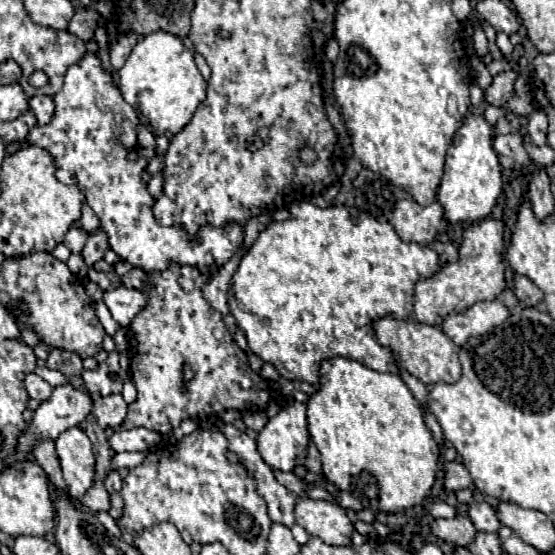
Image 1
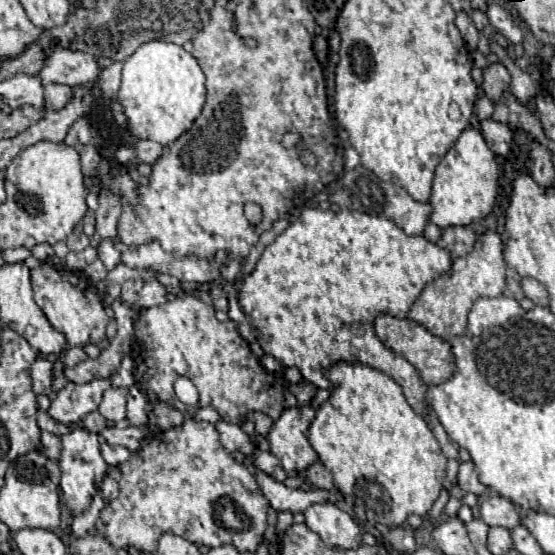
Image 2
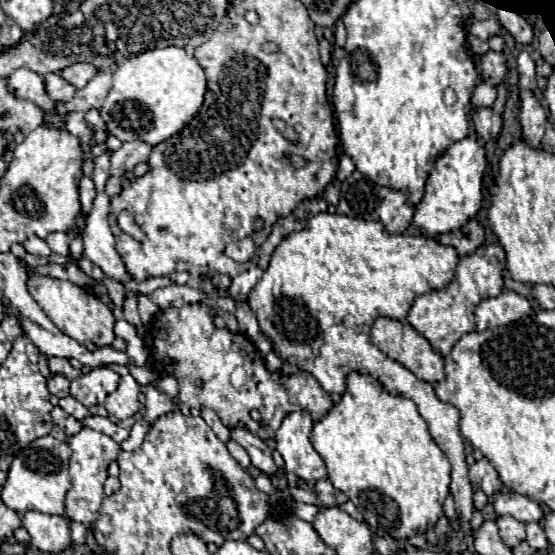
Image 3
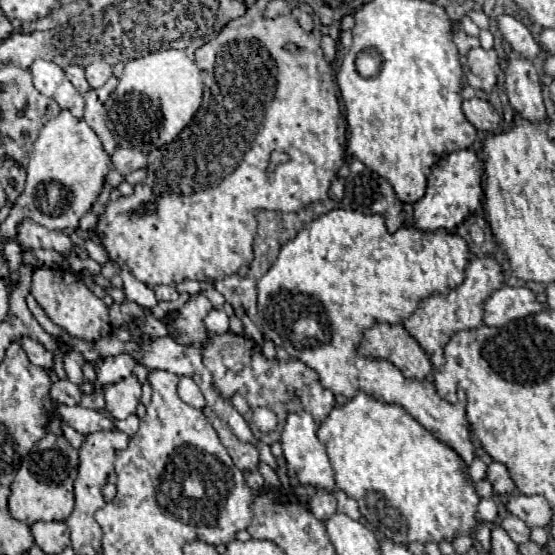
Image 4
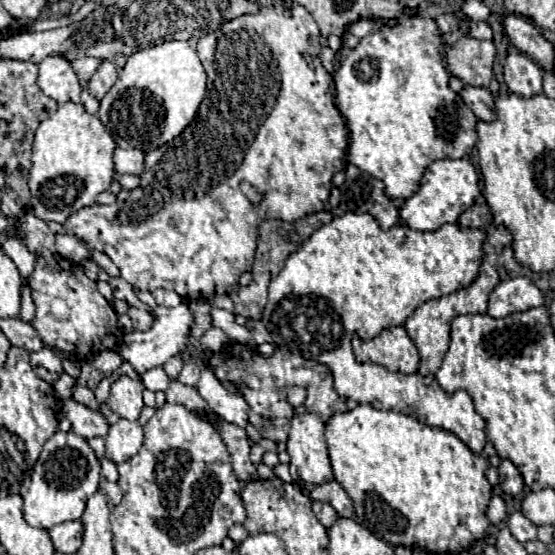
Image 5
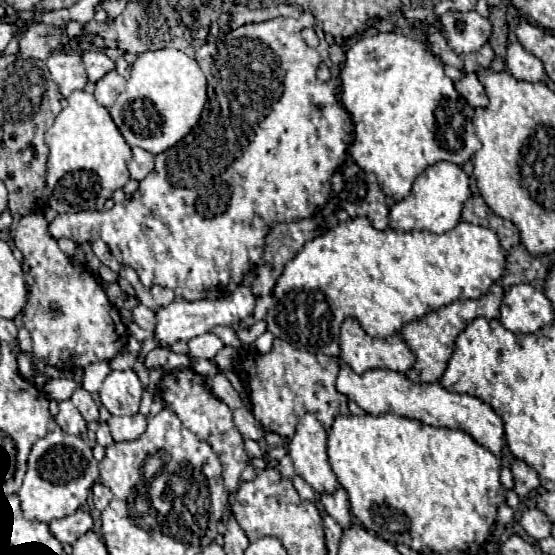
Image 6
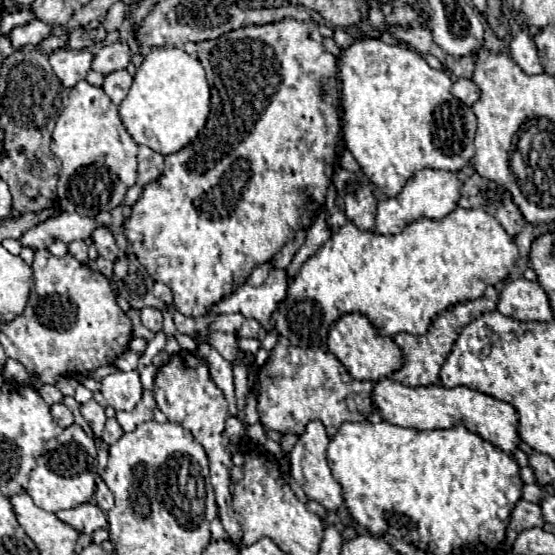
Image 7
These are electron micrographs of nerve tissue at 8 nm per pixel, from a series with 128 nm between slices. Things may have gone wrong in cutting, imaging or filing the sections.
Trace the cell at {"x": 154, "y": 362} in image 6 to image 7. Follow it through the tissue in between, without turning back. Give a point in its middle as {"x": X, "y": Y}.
{"x": 138, "y": 330}

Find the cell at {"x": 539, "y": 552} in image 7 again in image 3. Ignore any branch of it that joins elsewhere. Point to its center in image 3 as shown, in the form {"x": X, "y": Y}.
{"x": 490, "y": 545}

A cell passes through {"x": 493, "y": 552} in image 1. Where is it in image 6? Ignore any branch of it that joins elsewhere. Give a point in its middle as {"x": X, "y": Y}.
{"x": 536, "y": 524}

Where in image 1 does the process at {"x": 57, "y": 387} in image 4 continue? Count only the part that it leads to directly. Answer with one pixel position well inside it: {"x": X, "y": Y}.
{"x": 38, "y": 389}

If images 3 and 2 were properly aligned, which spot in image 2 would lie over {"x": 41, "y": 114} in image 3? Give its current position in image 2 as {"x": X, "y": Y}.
{"x": 52, "y": 113}

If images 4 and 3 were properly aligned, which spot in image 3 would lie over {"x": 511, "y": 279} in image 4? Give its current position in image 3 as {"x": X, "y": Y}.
{"x": 510, "y": 281}

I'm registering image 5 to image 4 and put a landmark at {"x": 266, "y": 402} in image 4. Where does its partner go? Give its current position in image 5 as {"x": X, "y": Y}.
{"x": 268, "y": 404}

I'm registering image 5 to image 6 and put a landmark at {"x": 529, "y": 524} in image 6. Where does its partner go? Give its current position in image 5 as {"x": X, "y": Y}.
{"x": 526, "y": 525}

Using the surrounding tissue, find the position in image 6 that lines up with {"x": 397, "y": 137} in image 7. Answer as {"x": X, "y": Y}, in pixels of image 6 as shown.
{"x": 400, "y": 139}

